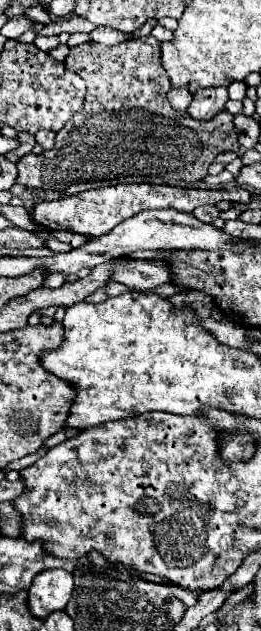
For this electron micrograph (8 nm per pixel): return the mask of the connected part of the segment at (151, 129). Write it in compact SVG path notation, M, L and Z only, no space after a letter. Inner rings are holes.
M153 36L125 40L117 46L87 42L73 46L65 58L65 68L79 74L87 82L87 96L81 112L77 112L59 132L55 148L41 154L27 154L17 162L17 182L25 188L57 190L69 188L69 194L93 190L113 184L167 184L169 180L193 184L207 176L207 168L221 152L239 152L239 142L233 128L233 114L223 110L209 122L193 120L187 112L169 106L167 92L171 82L161 66L159 42Z

